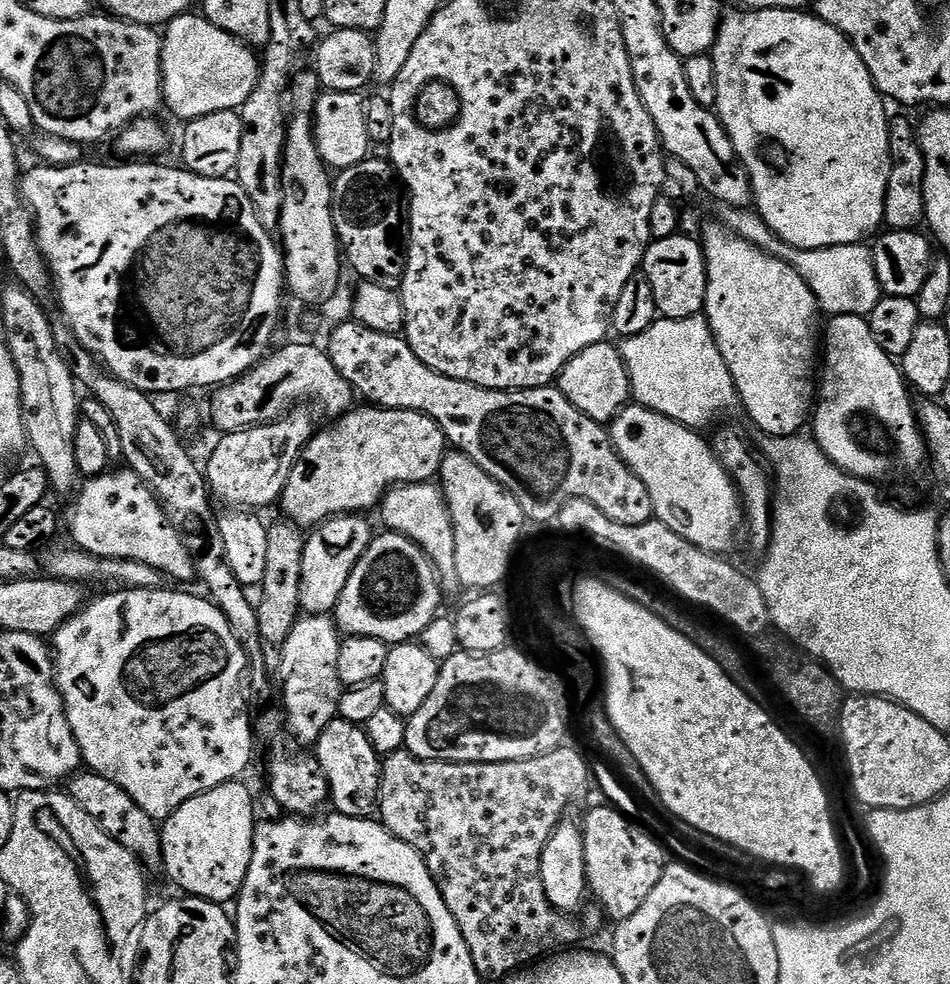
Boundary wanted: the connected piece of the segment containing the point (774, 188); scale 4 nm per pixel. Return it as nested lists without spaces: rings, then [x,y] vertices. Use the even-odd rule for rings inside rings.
[[[739,10],[723,17],[720,31],[716,33],[716,43],[711,50],[714,70],[718,70],[718,102],[714,109],[720,117],[721,124],[732,140],[734,150],[740,161],[746,166],[748,177],[752,183],[752,198],[758,215],[786,242],[802,250],[818,250],[843,244],[859,244],[867,241],[877,231],[876,227],[884,224],[884,203],[890,178],[892,155],[890,154],[890,134],[888,122],[890,112],[884,109],[885,97],[874,86],[870,70],[866,70],[866,62],[854,50],[854,46],[834,26],[822,22],[814,14],[807,16],[807,11],[791,12],[790,10],[758,10],[749,12]]]

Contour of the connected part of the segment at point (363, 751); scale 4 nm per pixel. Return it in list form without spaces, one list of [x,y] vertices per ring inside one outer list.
[[[337,716],[319,736],[314,757],[328,780],[331,805],[335,813],[346,817],[371,817],[379,805],[381,757],[370,744],[363,727]]]

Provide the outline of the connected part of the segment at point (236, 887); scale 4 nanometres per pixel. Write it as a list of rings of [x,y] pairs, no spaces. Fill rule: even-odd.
[[[239,779],[231,780],[227,784],[217,786],[216,789],[210,789],[209,792],[200,793],[194,798],[190,798],[186,802],[182,802],[182,806],[178,806],[178,810],[174,810],[174,814],[170,814],[167,820],[163,821],[160,829],[160,858],[162,861],[163,871],[168,871],[168,876],[181,889],[181,893],[189,896],[197,896],[203,900],[209,900],[221,906],[227,905],[229,902],[235,901],[240,894],[240,888],[244,884],[246,878],[246,870],[250,866],[250,858],[252,857],[252,847],[254,846],[254,834],[256,833],[256,825],[258,817],[256,817],[256,804],[252,801],[252,792],[246,785],[242,784]]]

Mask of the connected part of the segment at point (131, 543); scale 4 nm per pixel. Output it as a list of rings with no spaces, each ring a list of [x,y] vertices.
[[[109,470],[102,476],[83,481],[84,489],[72,508],[71,543],[83,552],[100,558],[137,560],[154,566],[176,580],[193,579],[194,561],[180,531],[168,520],[153,492],[131,470]]]

